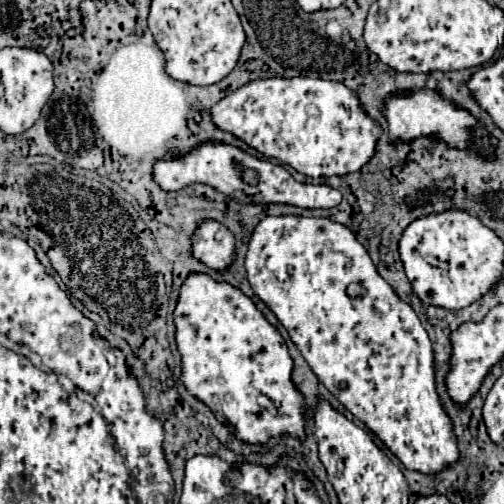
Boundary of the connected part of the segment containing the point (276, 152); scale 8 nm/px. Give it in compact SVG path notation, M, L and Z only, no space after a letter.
M264 78L240 86L226 98L222 98L212 110L210 116L220 130L230 132L232 136L246 142L250 148L258 150L266 158L276 158L296 172L310 178L330 178L346 176L358 172L376 156L378 136L372 134L372 128L378 124L362 110L360 96L344 86L342 82L320 80L320 78Z

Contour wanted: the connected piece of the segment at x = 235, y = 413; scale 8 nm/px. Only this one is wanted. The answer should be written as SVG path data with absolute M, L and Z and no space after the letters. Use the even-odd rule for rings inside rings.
M190 274L180 290L180 298L174 310L176 342L182 354L182 382L190 394L206 402L216 416L228 426L236 428L236 436L248 444L264 444L270 436L290 434L304 440L304 418L302 418L302 396L296 392L290 374L292 358L288 354L284 338L278 330L262 316L262 312L230 284L220 284L206 274ZM268 394L276 412L268 412L258 406L256 398Z

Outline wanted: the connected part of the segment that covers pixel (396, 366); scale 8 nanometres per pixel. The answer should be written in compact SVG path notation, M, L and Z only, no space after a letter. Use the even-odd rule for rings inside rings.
M266 216L256 228L254 234L250 238L248 244L248 252L246 252L246 274L248 274L248 282L254 290L254 294L276 314L276 318L280 320L280 324L286 328L286 332L290 334L290 340L296 344L296 348L300 350L300 354L304 356L304 360L308 362L308 366L314 370L314 374L318 376L318 380L344 404L346 410L352 412L354 418L362 420L398 458L400 462L408 468L408 470L418 470L424 474L434 474L446 468L446 464L452 464L458 460L458 446L456 446L456 438L452 434L452 424L450 418L446 416L446 412L440 406L436 388L434 388L434 366L432 366L432 342L424 330L424 326L420 324L420 318L416 316L416 312L412 310L410 304L406 304L404 300L398 298L398 294L394 292L394 288L378 274L368 250L354 238L354 234L350 232L350 228L346 228L344 224L332 222L328 218L304 218L304 216ZM352 282L360 282L364 286L364 294L360 298L352 298L346 290L348 284Z

